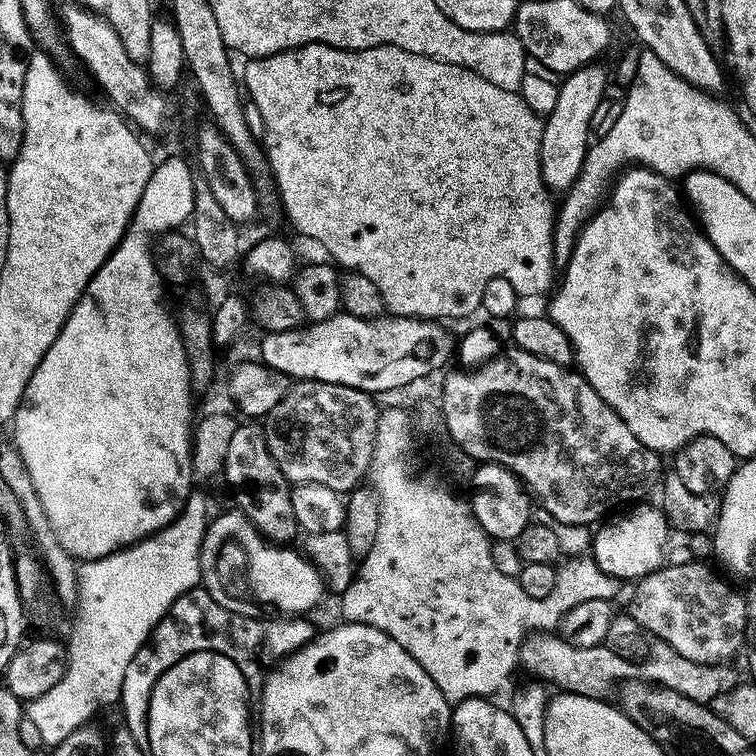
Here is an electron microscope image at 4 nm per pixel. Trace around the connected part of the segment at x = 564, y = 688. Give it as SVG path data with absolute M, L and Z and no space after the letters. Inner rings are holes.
M533 634L520 648L520 668L528 671L529 677L551 686L564 694L585 696L591 700L604 700L617 686L629 680L654 684L657 688L669 688L699 704L715 705L715 700L727 698L741 683L742 677L727 663L698 665L682 657L668 644L657 643L652 655L643 664L632 664L626 658L618 658L614 650L606 646L577 650L556 634ZM616 684L616 685L615 685Z

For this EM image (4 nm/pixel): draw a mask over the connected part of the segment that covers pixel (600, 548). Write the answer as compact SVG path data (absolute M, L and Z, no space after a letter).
M648 506L633 507L629 511L633 511L629 516L624 516L621 520L614 521L613 524L605 523L599 529L601 532L595 535L594 559L596 565L616 580L639 582L665 567L666 557L670 552L669 519L659 507L658 509L644 507Z

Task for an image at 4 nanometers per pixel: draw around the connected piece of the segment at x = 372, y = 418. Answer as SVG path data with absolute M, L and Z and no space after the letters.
M322 382L297 383L288 397L272 411L270 443L274 460L293 486L309 484L326 486L341 494L351 494L369 479L378 438L378 422L382 415L371 395L344 385L324 385Z

